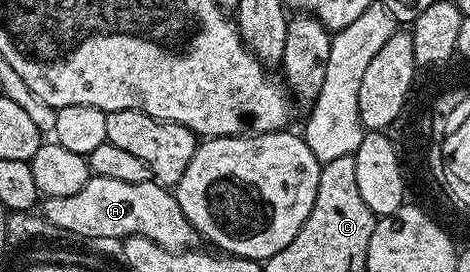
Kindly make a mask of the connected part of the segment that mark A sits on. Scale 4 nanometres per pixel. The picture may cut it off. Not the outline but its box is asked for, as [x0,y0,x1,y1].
[39,176,203,253]

